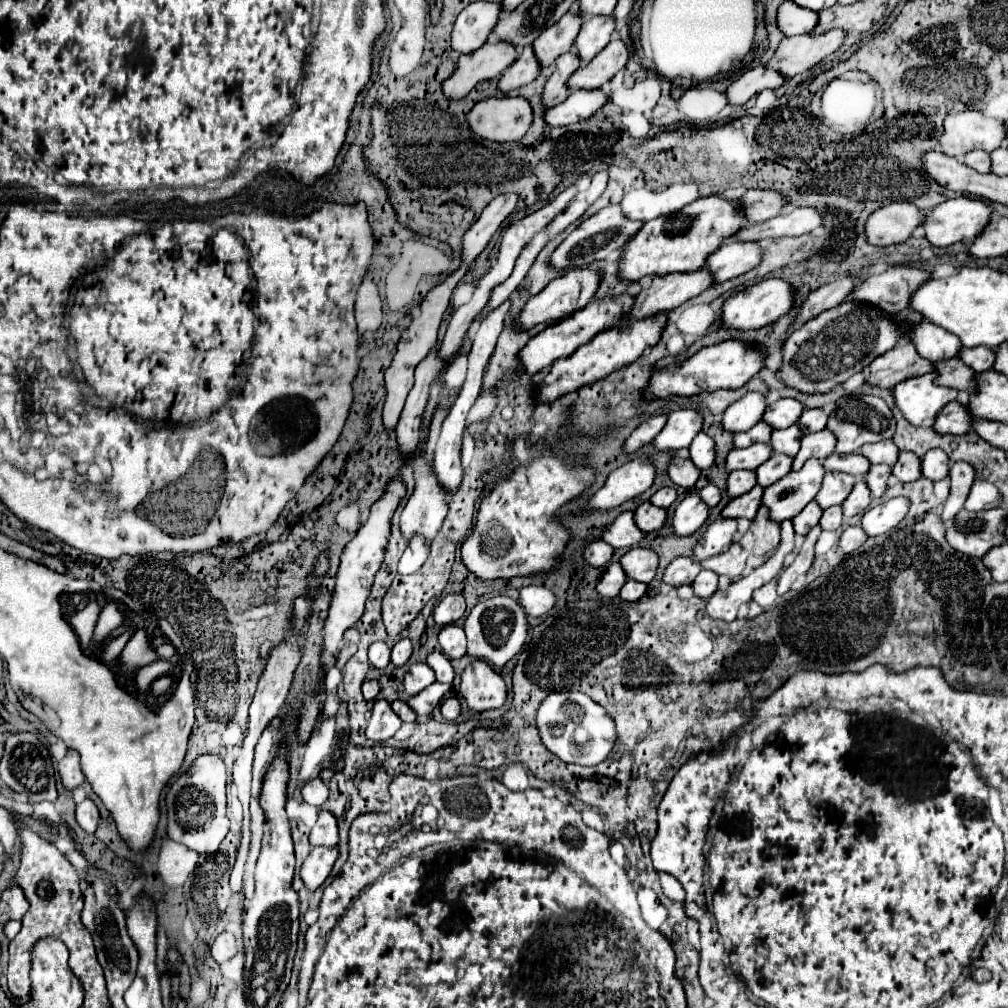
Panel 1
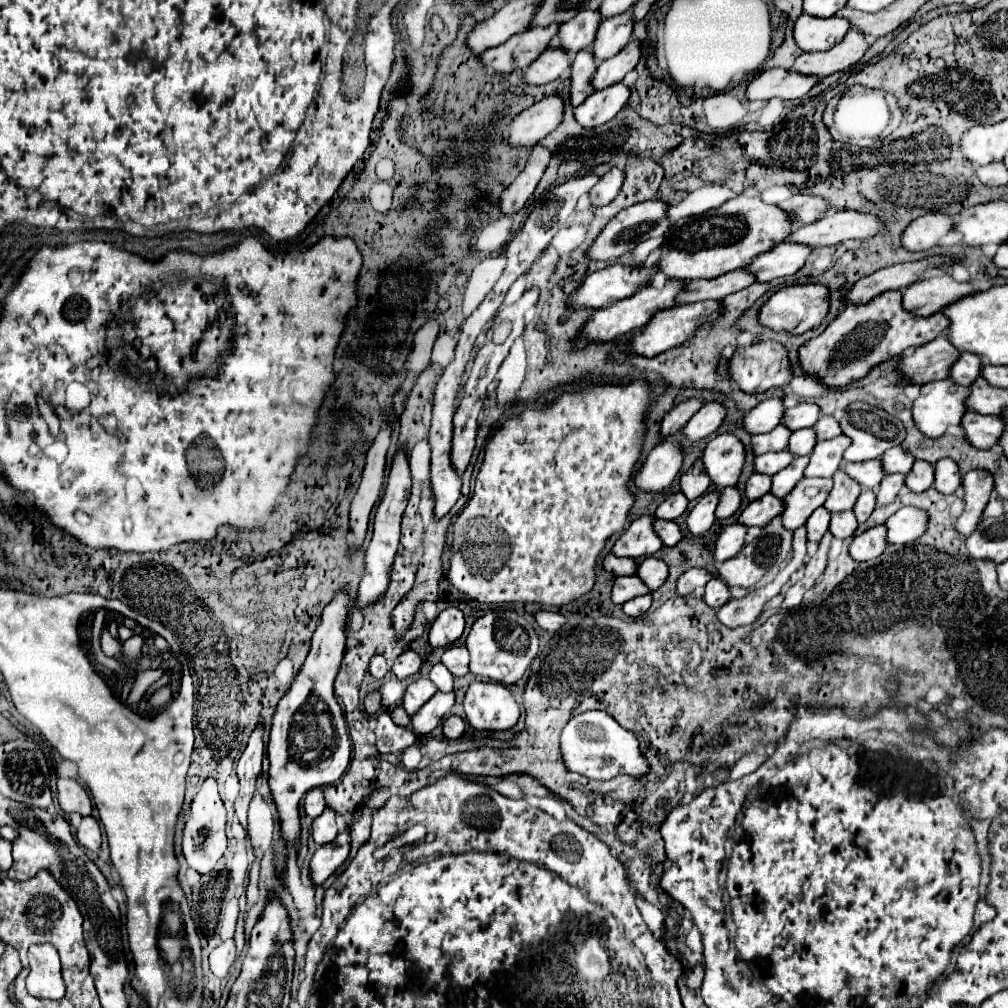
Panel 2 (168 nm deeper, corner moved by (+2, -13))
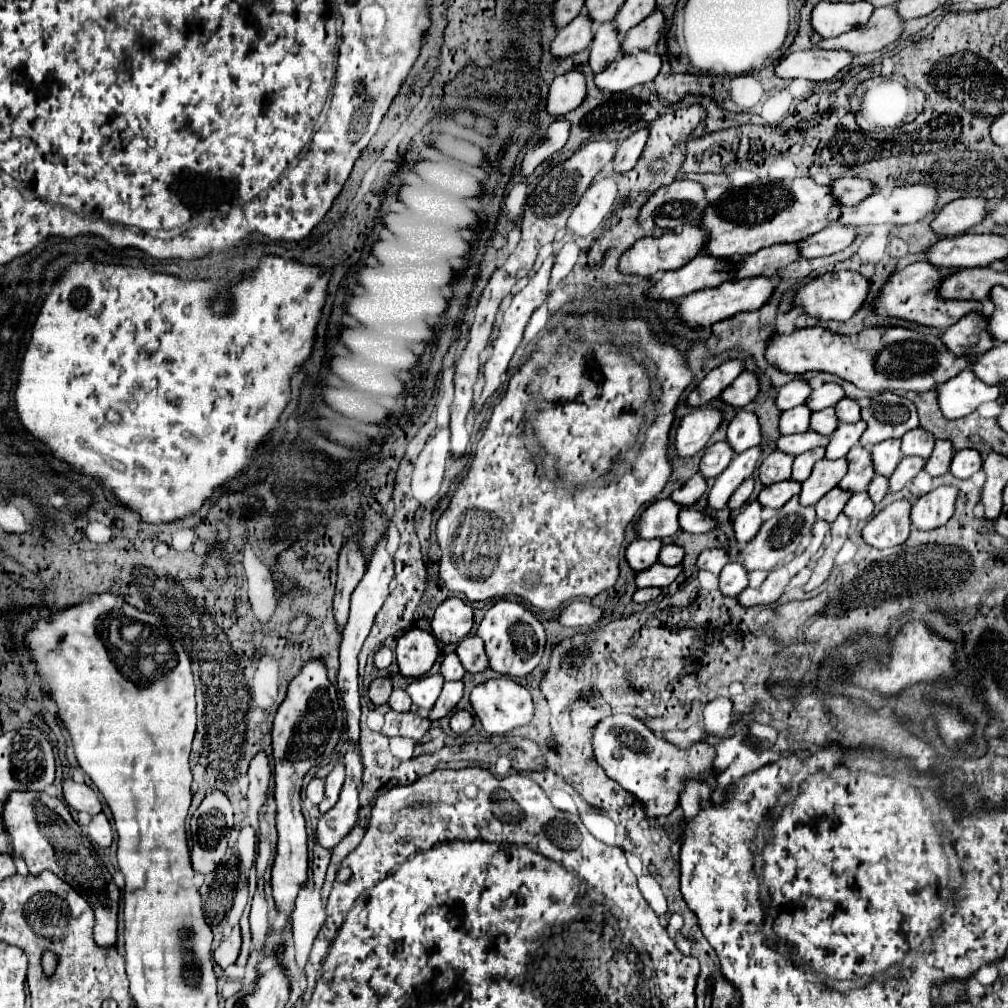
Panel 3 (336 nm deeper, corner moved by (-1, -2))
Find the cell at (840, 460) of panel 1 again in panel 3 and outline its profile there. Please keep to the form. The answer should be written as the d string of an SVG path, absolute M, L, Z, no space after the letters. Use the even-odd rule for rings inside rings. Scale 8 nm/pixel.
M899 440L879 442L877 446L871 448L871 460L873 460L873 466L875 466L875 474L891 476L901 458L903 458L903 454L901 454L901 448L899 448Z

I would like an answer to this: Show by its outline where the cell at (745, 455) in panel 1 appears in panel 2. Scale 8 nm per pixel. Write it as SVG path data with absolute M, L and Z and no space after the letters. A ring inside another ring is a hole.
M778 451L778 453L764 453L764 455L758 455L756 461L754 461L754 465L756 465L756 473L776 475L780 469L786 469L792 461L794 461L794 455L792 455L792 453Z

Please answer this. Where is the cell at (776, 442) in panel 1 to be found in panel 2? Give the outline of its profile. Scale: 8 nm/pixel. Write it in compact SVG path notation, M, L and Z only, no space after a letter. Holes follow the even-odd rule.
M810 427L810 429L798 429L792 433L790 437L790 445L788 445L788 451L794 453L796 457L798 455L810 455L814 445L816 445L816 431Z

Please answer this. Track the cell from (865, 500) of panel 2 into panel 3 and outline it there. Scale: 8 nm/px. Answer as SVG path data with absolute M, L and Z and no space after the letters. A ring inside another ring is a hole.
M875 476L875 478L871 480L869 488L867 488L867 494L869 494L869 498L871 498L875 504L879 504L879 502L883 500L883 496L887 494L887 478L885 478L885 476Z

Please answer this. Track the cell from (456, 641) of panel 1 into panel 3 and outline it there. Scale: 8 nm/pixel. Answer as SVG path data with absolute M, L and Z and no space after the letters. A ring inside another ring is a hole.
M467 636L463 642L457 644L457 656L463 664L465 670L469 670L471 674L483 672L487 666L487 658L483 654L483 640L477 636Z

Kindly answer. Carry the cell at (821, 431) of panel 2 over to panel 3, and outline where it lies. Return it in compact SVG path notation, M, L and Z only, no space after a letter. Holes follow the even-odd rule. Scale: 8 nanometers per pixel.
M843 398L835 404L835 414L839 418L839 422L857 422L861 416L859 416L859 406L855 400L849 400L849 398Z

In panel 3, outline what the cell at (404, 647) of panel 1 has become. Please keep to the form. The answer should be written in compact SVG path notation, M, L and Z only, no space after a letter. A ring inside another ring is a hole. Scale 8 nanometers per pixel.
M413 628L397 640L395 654L397 654L399 672L409 678L419 678L431 670L439 654L439 648L429 632Z

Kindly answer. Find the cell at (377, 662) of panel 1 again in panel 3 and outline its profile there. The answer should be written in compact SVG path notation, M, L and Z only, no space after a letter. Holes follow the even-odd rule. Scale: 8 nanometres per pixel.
M383 646L383 648L379 648L377 652L375 652L375 666L377 668L389 668L391 666L391 660L393 660L393 652L387 648L387 646Z

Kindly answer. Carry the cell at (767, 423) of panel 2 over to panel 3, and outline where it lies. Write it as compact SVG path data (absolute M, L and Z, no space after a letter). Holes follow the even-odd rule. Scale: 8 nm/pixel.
M791 380L789 384L781 386L777 390L777 398L775 398L775 406L783 412L789 408L795 408L799 404L805 404L807 394L811 394L809 386L805 380Z

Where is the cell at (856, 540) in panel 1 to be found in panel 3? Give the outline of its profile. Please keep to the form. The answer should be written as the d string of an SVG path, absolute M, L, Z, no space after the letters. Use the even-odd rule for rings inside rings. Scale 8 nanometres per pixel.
M901 500L889 504L885 510L875 514L861 530L863 540L873 548L893 548L907 540L911 522L909 522L911 502Z

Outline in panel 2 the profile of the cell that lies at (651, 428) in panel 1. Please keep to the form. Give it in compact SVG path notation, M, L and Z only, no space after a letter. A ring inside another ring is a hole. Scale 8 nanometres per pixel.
M698 397L686 399L686 401L678 403L678 405L664 417L664 421L662 421L662 429L660 429L662 437L670 437L670 435L674 435L676 431L680 431L680 429L690 421L690 417L692 417L702 405L704 405L704 401L698 399Z

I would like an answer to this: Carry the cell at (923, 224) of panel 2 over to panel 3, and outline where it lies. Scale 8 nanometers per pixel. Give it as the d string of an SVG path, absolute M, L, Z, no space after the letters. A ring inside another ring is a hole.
M959 198L945 204L935 220L931 222L931 230L939 236L955 236L963 234L971 226L979 224L985 216L987 200L985 198Z

